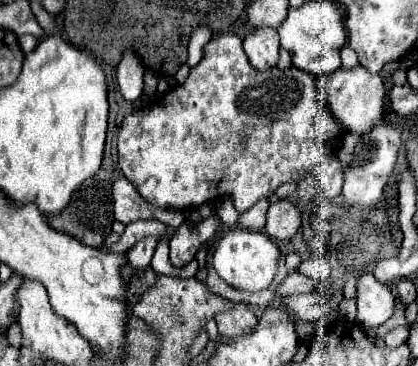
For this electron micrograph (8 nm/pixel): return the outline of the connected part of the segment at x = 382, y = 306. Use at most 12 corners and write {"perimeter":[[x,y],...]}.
{"perimeter":[[372,273],[356,283],[356,325],[392,317],[394,295]]}

